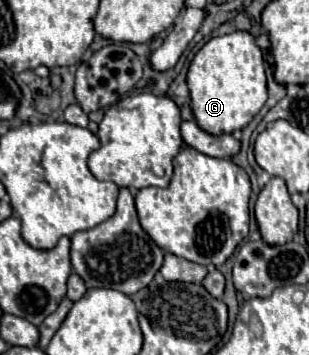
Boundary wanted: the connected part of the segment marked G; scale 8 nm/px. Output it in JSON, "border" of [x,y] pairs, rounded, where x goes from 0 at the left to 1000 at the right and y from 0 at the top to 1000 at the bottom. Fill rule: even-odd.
{"border":[[[757,87],[680,110],[615,177],[608,245],[628,335],[660,369],[680,380],[718,380],[790,363],[867,279],[854,166],[828,110],[796,87]]]}

